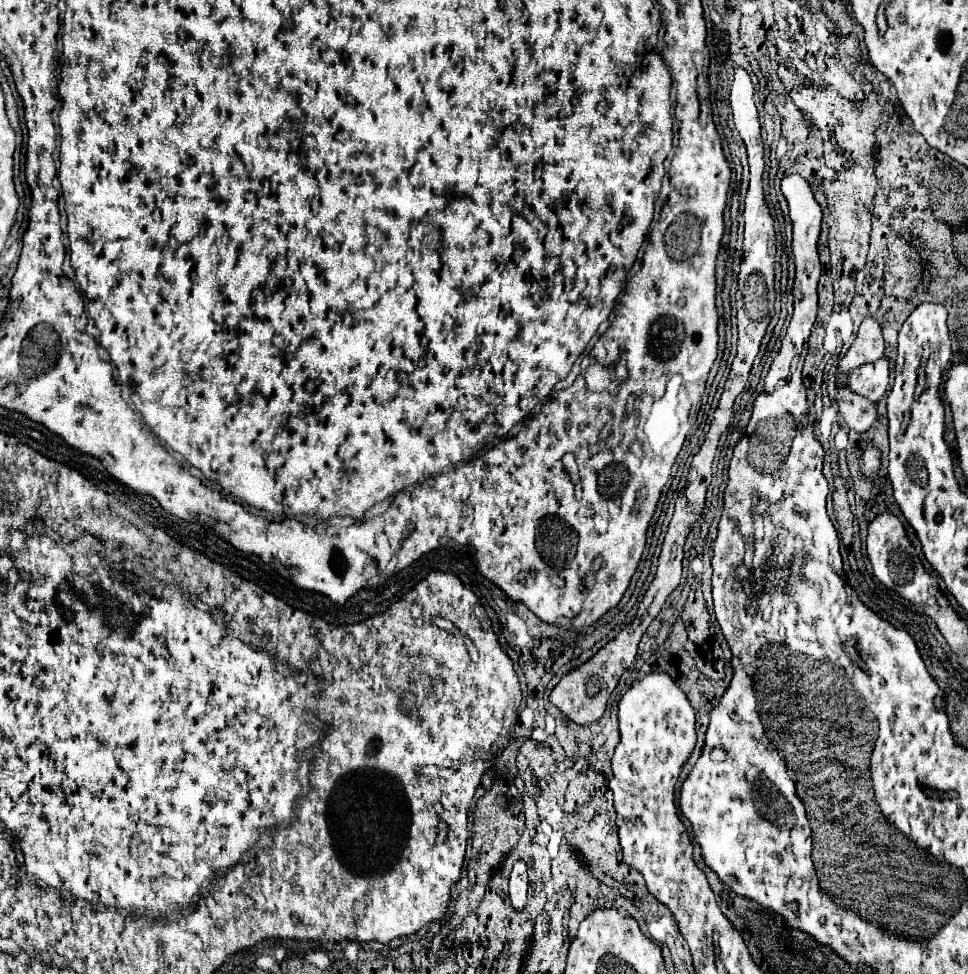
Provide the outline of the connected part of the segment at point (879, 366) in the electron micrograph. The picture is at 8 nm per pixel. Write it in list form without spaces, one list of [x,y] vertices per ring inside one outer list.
[[[881,358],[873,364],[865,364],[859,370],[851,370],[847,374],[837,372],[837,382],[851,388],[851,392],[869,398],[871,402],[877,402],[887,390],[889,362],[887,358]]]

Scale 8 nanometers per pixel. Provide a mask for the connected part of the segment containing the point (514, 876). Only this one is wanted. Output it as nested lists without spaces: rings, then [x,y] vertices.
[[[517,860],[513,870],[511,870],[511,876],[509,876],[509,898],[511,898],[511,904],[515,908],[523,908],[525,906],[527,886],[529,886],[527,864],[523,860]]]

